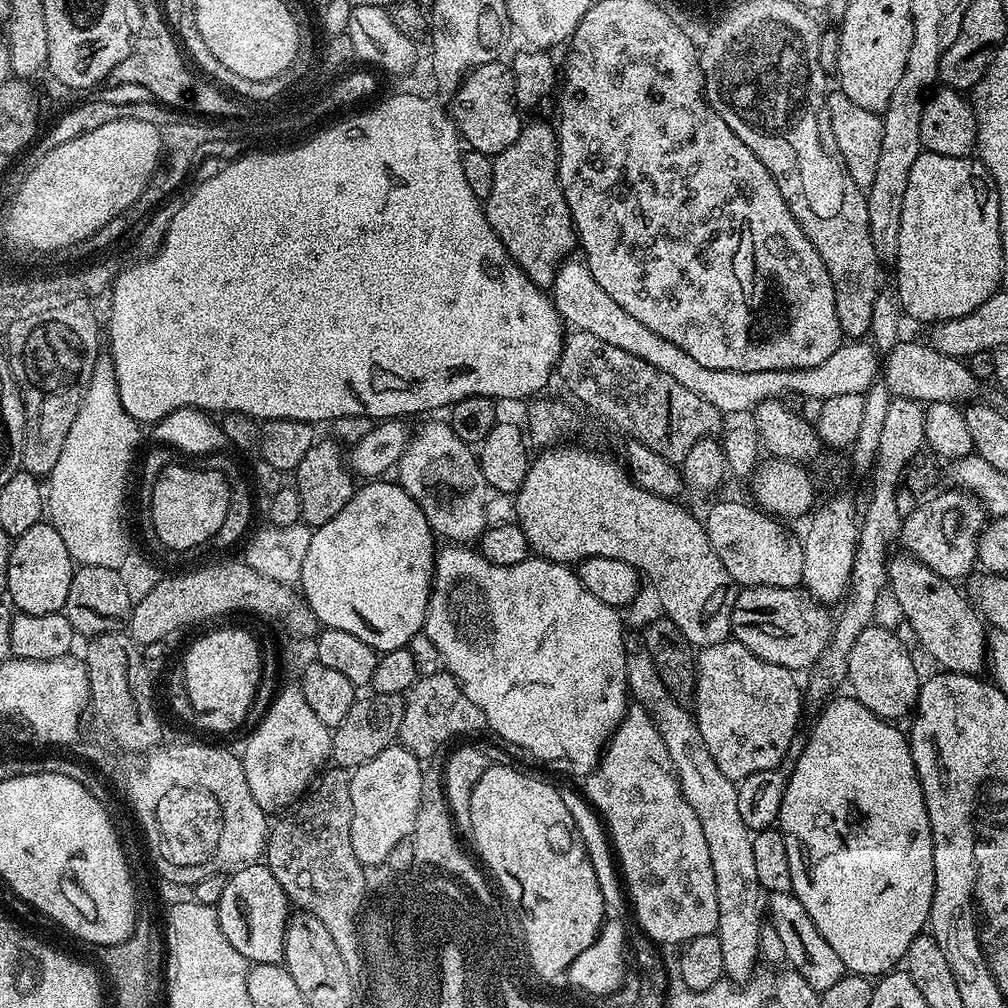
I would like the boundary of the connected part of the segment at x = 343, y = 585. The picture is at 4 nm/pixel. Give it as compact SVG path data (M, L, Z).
M376 478L361 483L350 502L330 522L313 531L298 588L323 627L347 630L354 638L362 638L377 654L407 648L424 626L437 551L437 537L415 498L399 483Z

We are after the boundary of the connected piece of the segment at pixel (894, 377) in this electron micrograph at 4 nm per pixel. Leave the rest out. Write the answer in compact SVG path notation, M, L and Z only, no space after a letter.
M900 342L887 353L887 356L888 361L884 364L882 380L888 385L893 397L917 400L925 405L946 402L957 406L967 405L973 398L979 397L976 395L982 388L981 381L974 378L967 363L955 356L942 354L929 343L904 344Z

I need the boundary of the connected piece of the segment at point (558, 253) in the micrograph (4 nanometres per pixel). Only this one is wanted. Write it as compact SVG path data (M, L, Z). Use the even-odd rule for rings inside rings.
M540 120L525 123L518 138L514 138L514 142L493 159L494 187L483 201L486 218L502 246L506 246L510 258L518 262L534 286L545 290L551 289L556 269L565 258L573 255L578 244L570 206L566 206L556 173L559 158L555 127Z

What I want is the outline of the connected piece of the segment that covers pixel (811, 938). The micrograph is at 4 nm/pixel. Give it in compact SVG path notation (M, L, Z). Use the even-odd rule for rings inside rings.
M792 891L774 892L766 900L766 920L773 924L786 946L786 960L789 965L819 994L838 986L846 975L846 969L842 958L838 958L837 952L822 938L818 926L814 926L814 918L806 914L806 906L798 902L798 898Z

